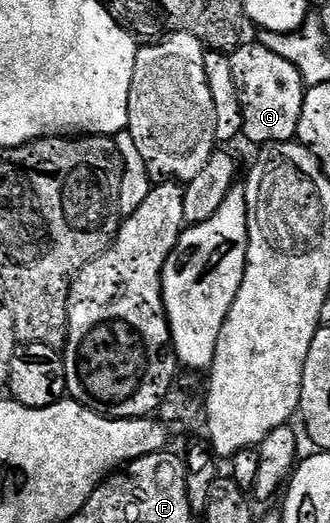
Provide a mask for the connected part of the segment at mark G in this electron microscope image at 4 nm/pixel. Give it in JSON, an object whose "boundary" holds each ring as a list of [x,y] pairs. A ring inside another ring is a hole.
{"boundary":[[[243,42],[228,53],[228,57],[243,110],[244,139],[249,139],[256,146],[290,143],[299,130],[307,91],[301,71],[291,66],[287,58],[279,58],[275,50],[267,50],[267,46],[259,42]]]}

